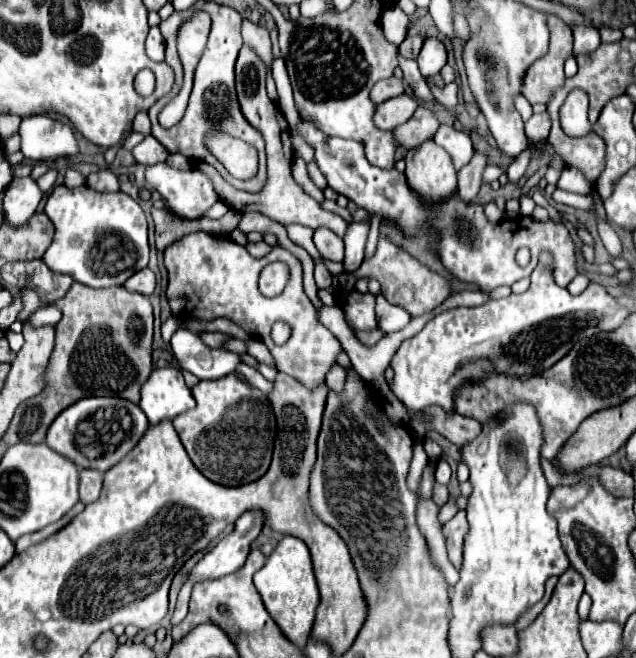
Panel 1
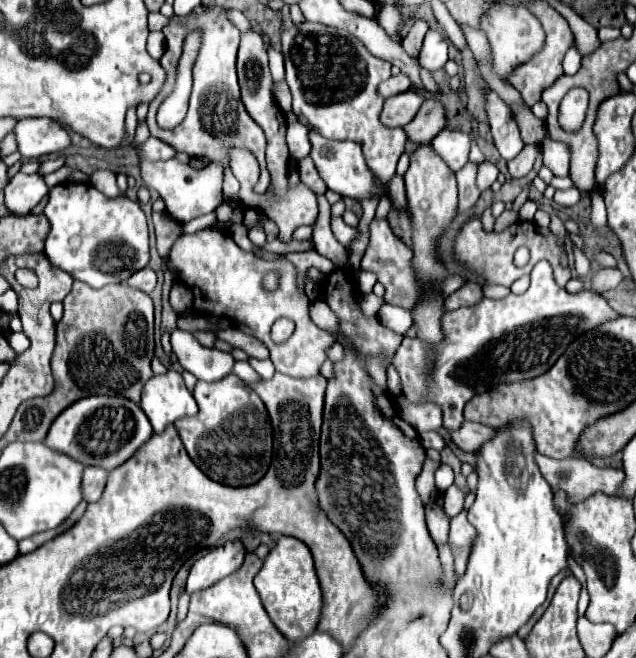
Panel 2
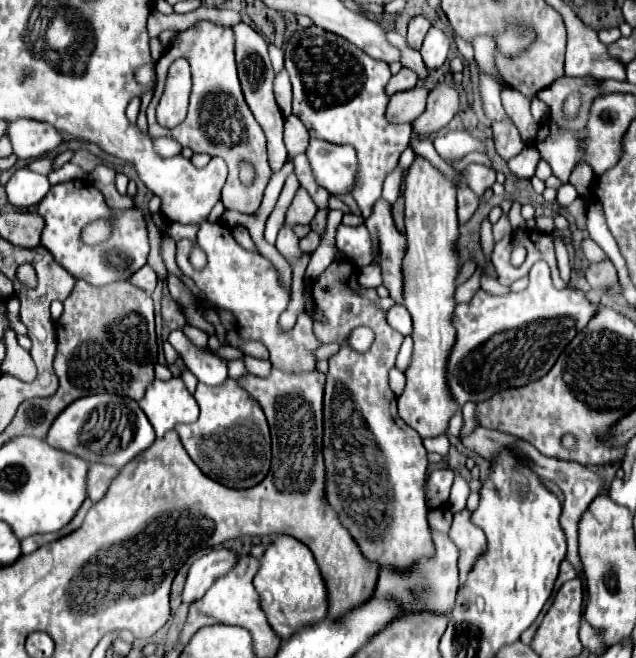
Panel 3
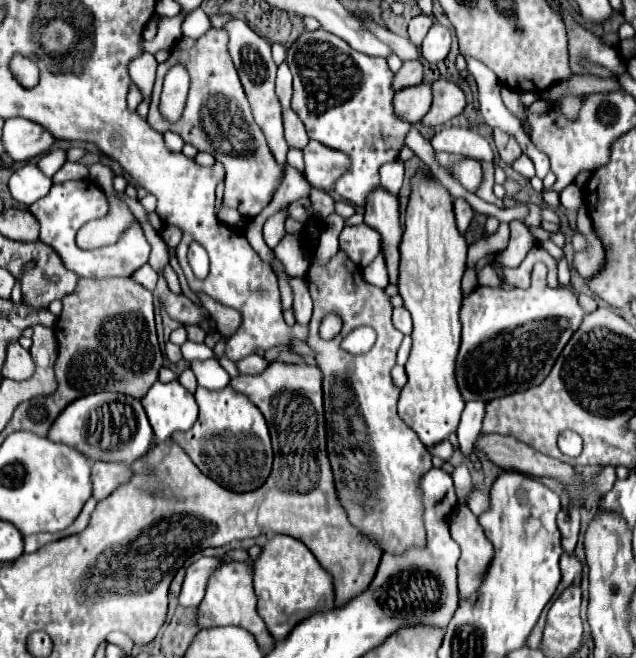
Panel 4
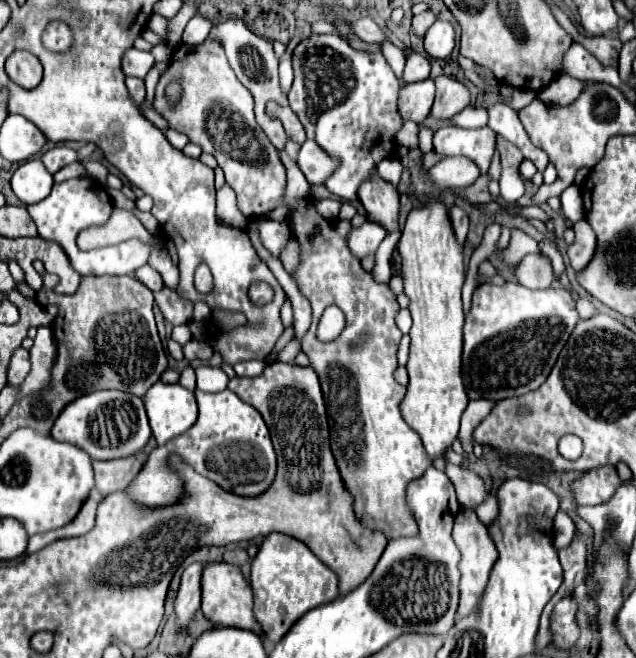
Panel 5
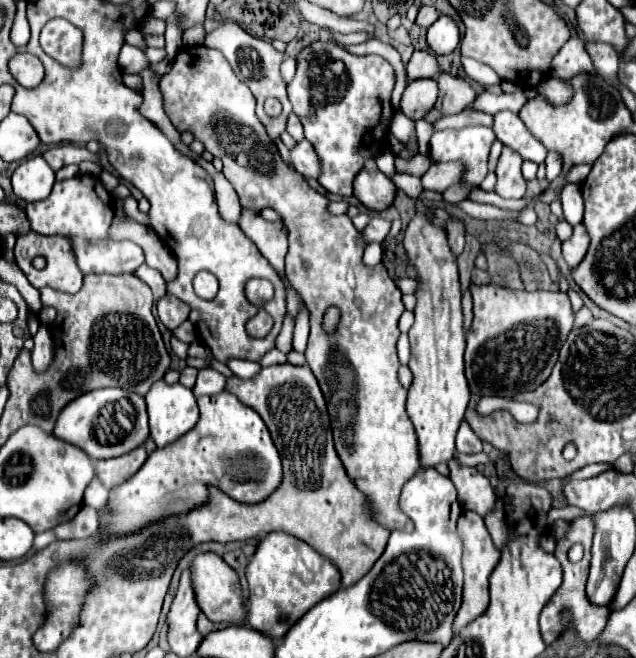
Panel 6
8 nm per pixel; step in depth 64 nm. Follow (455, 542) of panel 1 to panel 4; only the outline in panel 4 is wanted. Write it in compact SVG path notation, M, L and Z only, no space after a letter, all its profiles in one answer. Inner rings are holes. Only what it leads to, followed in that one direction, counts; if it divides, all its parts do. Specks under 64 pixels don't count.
M466 504L458 506L456 512L452 512L450 534L462 550L462 556L458 560L460 600L468 600L472 594L478 592L486 576L484 572L492 562L494 546L486 538L478 518L472 514L472 510Z

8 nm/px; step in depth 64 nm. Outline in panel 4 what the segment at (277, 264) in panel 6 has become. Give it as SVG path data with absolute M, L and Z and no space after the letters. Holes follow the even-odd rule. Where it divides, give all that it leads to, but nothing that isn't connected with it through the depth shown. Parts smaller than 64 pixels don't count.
M278 212L278 214L274 214L272 218L266 220L266 224L264 224L264 240L266 240L266 244L270 248L276 248L280 244L280 240L286 236L284 220L286 220L284 212Z

